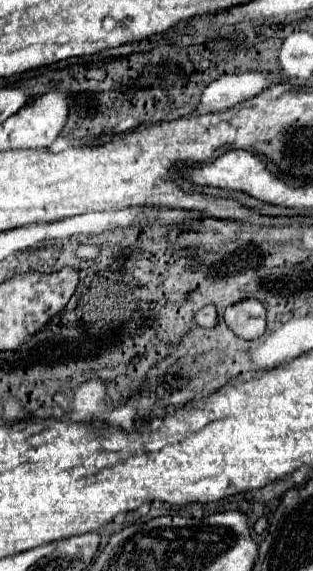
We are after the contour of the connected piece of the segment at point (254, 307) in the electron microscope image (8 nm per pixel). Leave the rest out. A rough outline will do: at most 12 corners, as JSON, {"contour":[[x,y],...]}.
{"contour":[[248,298],[228,306],[226,326],[240,338],[264,334],[266,310]]}

